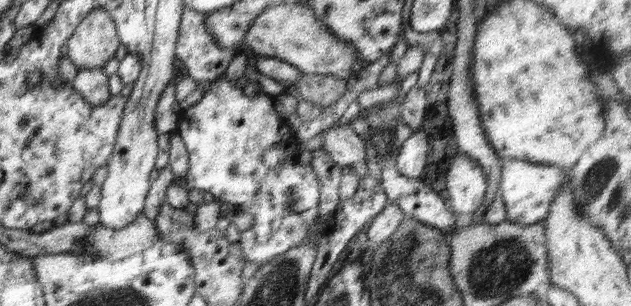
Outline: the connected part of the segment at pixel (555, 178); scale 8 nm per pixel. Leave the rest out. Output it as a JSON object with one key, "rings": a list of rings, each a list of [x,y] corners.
{"rings":[[[504,159],[502,161],[499,194],[506,205],[507,220],[521,225],[540,223],[548,215],[552,199],[561,190],[563,172],[566,170],[556,165],[531,163],[518,159]]]}

